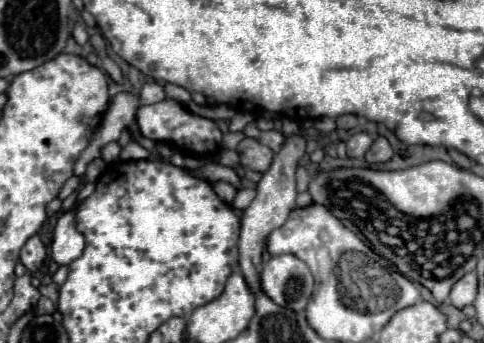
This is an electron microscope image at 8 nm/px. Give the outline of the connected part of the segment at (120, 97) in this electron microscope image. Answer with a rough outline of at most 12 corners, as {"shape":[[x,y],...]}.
{"shape":[[139,96],[113,98],[99,130],[75,162],[75,176],[101,156],[101,146],[119,140],[129,126]]}

